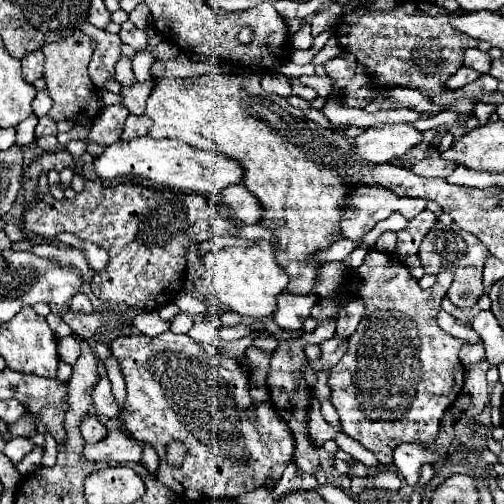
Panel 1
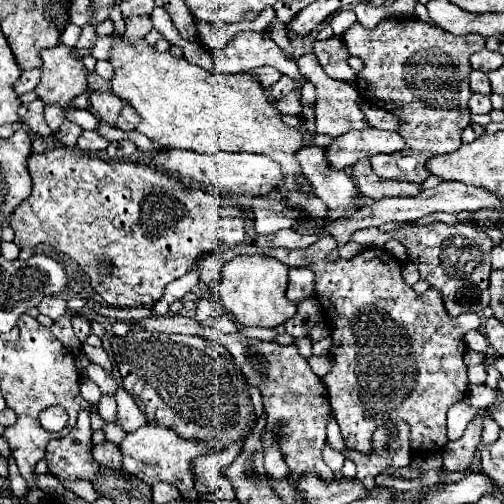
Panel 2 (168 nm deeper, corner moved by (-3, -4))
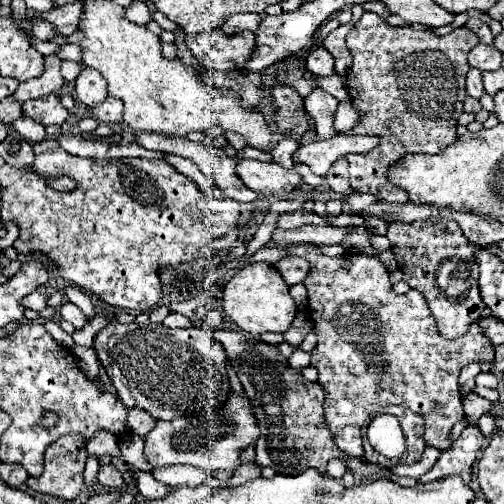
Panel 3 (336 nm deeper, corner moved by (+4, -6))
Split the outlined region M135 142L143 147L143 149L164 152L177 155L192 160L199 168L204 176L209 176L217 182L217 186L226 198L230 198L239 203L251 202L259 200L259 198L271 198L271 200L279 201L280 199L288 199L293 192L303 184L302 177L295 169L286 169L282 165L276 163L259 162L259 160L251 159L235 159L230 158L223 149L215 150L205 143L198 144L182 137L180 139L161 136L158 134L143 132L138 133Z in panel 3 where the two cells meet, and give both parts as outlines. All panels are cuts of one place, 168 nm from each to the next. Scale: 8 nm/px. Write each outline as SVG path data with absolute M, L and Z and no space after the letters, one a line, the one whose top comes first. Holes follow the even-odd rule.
M143 132L138 133L135 138L135 142L143 147L143 149L164 152L168 154L177 155L183 158L188 158L192 160L199 168L204 176L209 176L217 182L217 186L220 188L221 192L225 194L226 198L230 198L239 203L251 202L259 200L260 196L249 190L249 188L244 187L242 181L237 177L236 164L238 159L230 158L223 149L215 150L215 148L210 148L205 143L198 144L197 142L191 142L191 140L182 137L180 139L161 136L158 134Z
M238 159L237 177L244 187L257 193L261 198L279 201L288 199L303 184L302 177L295 169L286 169L276 163L259 162L259 160Z

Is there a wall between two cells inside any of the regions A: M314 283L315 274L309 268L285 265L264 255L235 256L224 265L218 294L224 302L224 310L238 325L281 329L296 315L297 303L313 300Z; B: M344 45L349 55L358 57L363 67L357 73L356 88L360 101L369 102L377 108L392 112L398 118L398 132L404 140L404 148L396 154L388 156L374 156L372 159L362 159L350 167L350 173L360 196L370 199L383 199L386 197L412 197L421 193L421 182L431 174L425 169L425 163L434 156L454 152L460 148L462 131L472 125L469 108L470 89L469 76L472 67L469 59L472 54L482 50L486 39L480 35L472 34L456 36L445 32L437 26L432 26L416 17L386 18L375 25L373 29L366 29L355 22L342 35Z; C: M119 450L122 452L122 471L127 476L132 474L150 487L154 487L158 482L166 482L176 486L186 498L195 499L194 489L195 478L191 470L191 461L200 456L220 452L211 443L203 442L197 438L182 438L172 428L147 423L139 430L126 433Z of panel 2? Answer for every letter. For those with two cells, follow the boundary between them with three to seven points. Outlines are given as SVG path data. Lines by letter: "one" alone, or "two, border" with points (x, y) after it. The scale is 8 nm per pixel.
A: two, border (290, 265), (288, 267), (285, 294), (296, 303)
B: two, border (369, 159), (371, 168), (384, 179), (411, 181), (420, 184)
C: one

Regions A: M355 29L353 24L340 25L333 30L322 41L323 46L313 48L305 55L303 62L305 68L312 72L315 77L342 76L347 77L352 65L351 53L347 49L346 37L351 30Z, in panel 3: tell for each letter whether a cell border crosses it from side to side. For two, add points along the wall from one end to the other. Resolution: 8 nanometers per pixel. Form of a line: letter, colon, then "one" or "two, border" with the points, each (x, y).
A: two, border (322, 46), (332, 56), (334, 70), (337, 74)

